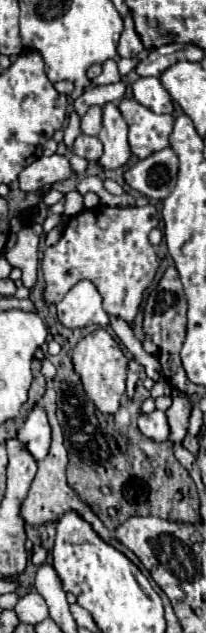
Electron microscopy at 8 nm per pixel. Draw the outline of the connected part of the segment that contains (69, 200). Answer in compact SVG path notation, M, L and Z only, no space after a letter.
M69 191L65 193L65 215L67 217L73 217L77 213L81 213L85 207L83 207L83 197L77 193L77 191Z

